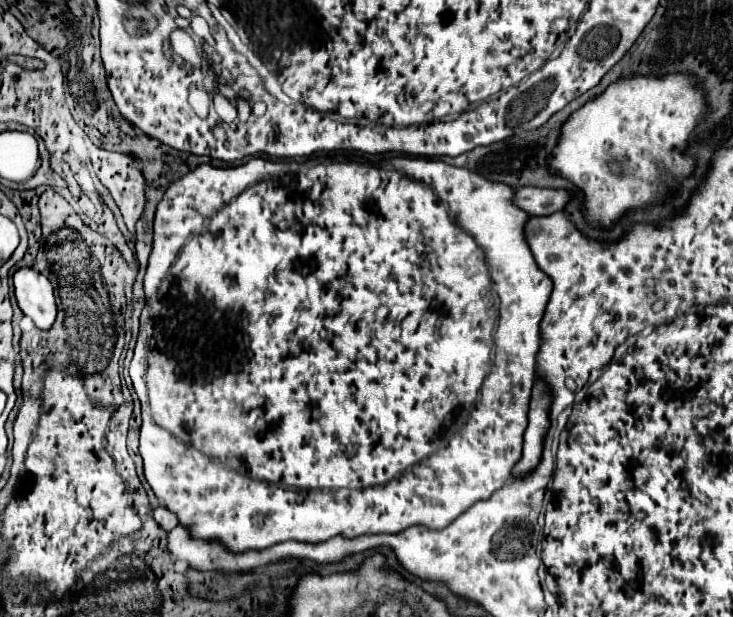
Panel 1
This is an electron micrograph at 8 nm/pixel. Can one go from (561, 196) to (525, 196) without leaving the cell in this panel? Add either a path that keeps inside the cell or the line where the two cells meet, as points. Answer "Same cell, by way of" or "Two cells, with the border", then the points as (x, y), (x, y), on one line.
Same cell, by way of (542, 196)

